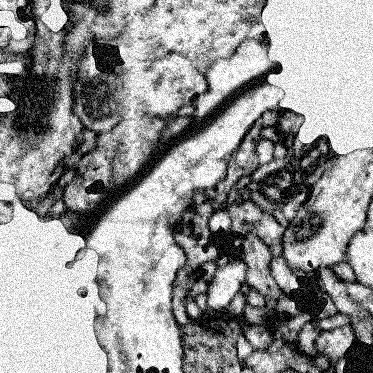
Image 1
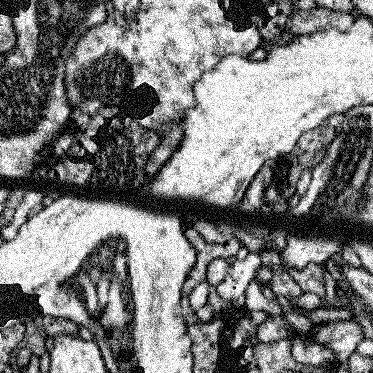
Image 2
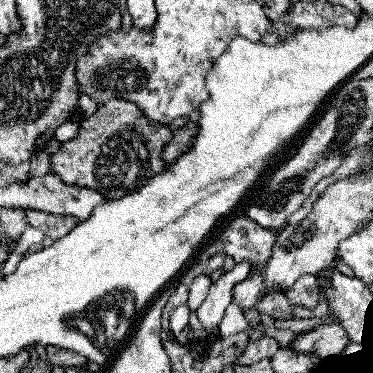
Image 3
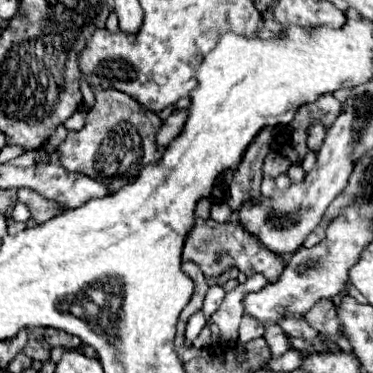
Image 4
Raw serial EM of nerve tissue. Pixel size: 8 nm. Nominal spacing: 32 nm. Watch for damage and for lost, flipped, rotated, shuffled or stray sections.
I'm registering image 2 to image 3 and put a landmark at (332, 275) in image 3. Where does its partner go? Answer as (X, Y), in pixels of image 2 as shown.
(337, 263)

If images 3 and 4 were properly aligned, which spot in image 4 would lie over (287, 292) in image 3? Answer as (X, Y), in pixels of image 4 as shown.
(304, 313)

